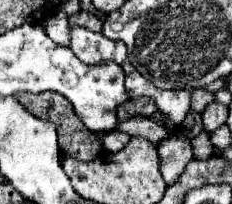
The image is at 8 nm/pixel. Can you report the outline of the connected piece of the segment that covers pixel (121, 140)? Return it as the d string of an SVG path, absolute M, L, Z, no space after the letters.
M110 132L110 134L104 134L102 138L102 148L106 152L116 152L116 150L122 150L126 144L128 144L130 136L128 134L122 134L122 132Z

